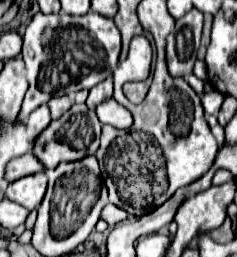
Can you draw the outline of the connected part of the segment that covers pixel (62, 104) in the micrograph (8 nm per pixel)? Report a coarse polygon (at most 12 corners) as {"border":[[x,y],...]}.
{"border":[[67,96],[49,100],[51,120],[71,108]]}

